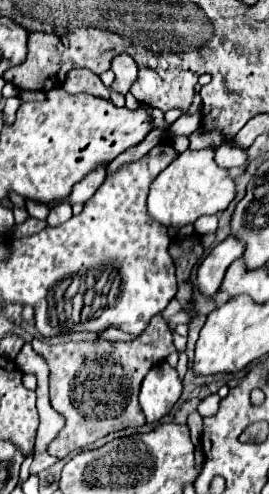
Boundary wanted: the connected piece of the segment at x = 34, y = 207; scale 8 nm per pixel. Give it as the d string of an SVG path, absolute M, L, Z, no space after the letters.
M26 200L26 208L31 217L46 220L49 215L49 207L46 204L37 203L33 200Z

